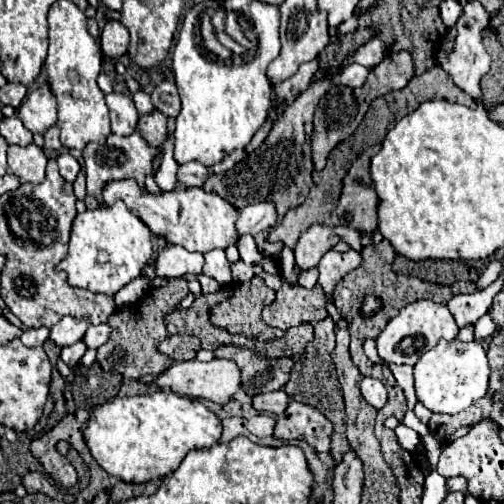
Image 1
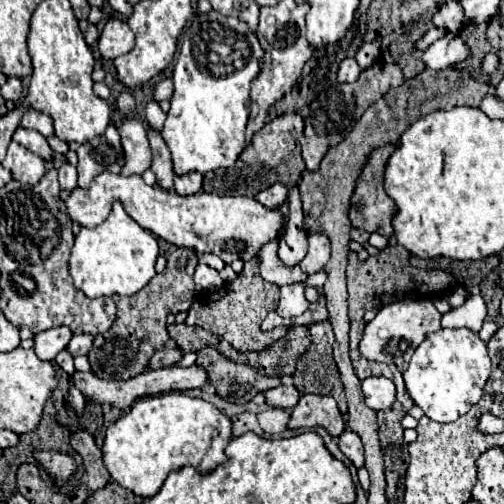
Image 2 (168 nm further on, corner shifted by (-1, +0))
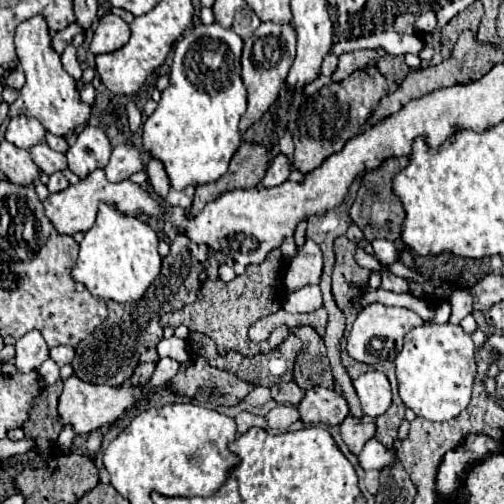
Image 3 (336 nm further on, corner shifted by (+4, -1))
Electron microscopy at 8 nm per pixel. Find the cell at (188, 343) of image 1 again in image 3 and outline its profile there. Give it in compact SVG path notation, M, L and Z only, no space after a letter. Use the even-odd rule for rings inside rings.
M155 362L139 364L139 366L135 368L133 376L131 376L131 384L133 384L133 386L143 386L143 384L147 384L147 380L149 380L151 374L153 374L153 370L155 370Z

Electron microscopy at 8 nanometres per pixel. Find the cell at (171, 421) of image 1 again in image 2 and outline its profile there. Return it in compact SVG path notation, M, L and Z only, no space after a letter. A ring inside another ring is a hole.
M162 393L134 401L132 407L106 429L102 457L116 483L134 495L154 497L170 471L192 465L198 471L208 473L216 465L224 463L224 447L228 445L230 437L230 419L212 403L188 397L184 393Z

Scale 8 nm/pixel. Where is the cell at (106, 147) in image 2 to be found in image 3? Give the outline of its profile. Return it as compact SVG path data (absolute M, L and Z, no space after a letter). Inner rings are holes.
M89 124L77 134L75 144L67 150L69 170L81 178L85 178L89 172L97 168L105 168L111 156L111 144L105 136L105 132L97 126Z

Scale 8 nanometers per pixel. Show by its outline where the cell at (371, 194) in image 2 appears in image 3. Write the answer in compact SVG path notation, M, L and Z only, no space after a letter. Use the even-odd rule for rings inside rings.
M405 156L389 158L377 170L363 176L361 188L359 188L357 198L351 206L351 218L363 230L365 240L373 242L375 238L387 238L387 240L395 242L397 238L401 238L405 210L403 210L403 204L399 202L399 198L395 194L393 194L393 200L391 200L391 182L393 182L395 174L407 166L407 162L409 162L409 158L405 158Z

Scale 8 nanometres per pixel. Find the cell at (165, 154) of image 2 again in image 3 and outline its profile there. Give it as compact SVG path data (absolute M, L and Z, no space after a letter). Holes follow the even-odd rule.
M155 158L149 160L149 164L147 164L147 176L149 176L149 182L151 182L155 194L165 198L167 192L171 190L171 184L169 184L167 172L165 172L165 168L163 168L163 164L159 160L155 160Z

